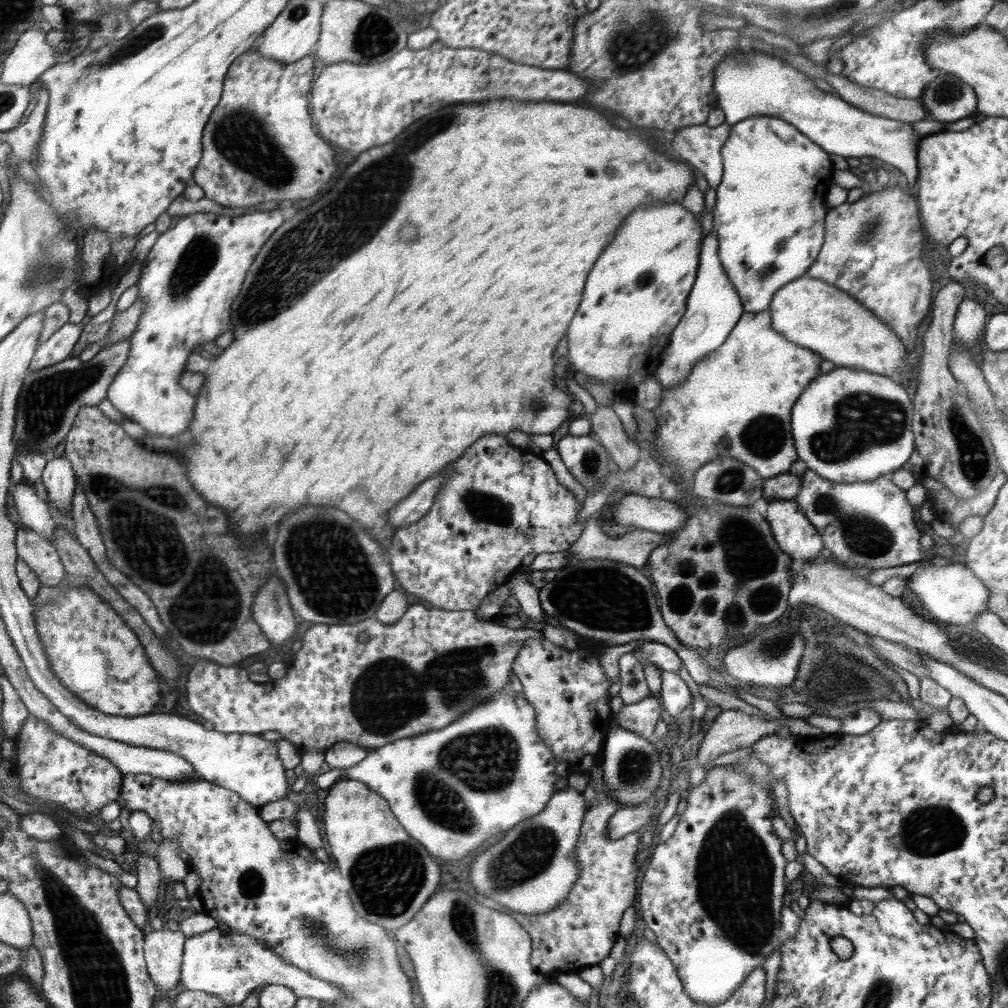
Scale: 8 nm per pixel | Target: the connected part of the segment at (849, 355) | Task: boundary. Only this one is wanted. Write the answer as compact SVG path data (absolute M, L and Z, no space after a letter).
M806 275L784 284L772 296L768 310L772 328L778 334L836 366L854 366L857 370L899 379L908 378L914 369L902 339L892 328L846 291L823 280Z

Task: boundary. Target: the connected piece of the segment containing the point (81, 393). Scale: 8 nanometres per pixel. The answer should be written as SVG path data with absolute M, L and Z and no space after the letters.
M130 338L112 342L110 346L106 346L104 343L100 348L100 352L97 352L96 356L90 361L83 362L77 358L69 357L50 368L29 372L26 379L24 379L20 395L17 399L18 402L16 403L16 416L13 429L16 449L18 450L24 446L27 450L34 450L34 452L49 455L68 434L81 407L98 406L98 404L102 403L102 400L107 398L109 385L112 384L116 374L125 364L128 351L130 351Z

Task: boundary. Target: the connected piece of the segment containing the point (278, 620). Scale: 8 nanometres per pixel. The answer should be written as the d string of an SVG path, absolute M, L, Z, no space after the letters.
M272 576L272 580L256 596L256 602L252 604L252 617L279 651L283 642L294 634L299 619L276 576Z

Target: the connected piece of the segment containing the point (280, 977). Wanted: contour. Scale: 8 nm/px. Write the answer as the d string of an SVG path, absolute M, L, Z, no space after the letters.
M217 927L202 934L194 934L186 938L183 952L180 988L216 995L229 1006L242 1004L258 986L270 984L286 986L297 998L315 998L326 1005L333 1004L334 1000L340 1000L344 996L344 991L338 986L319 980L297 966L288 964L262 942L231 929L222 932Z

